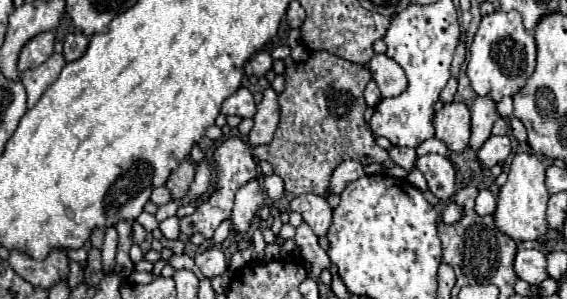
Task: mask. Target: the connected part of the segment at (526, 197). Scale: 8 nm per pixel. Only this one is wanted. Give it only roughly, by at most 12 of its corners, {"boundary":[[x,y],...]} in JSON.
{"boundary":[[518,152],[494,222],[518,240],[546,234],[546,166]]}

